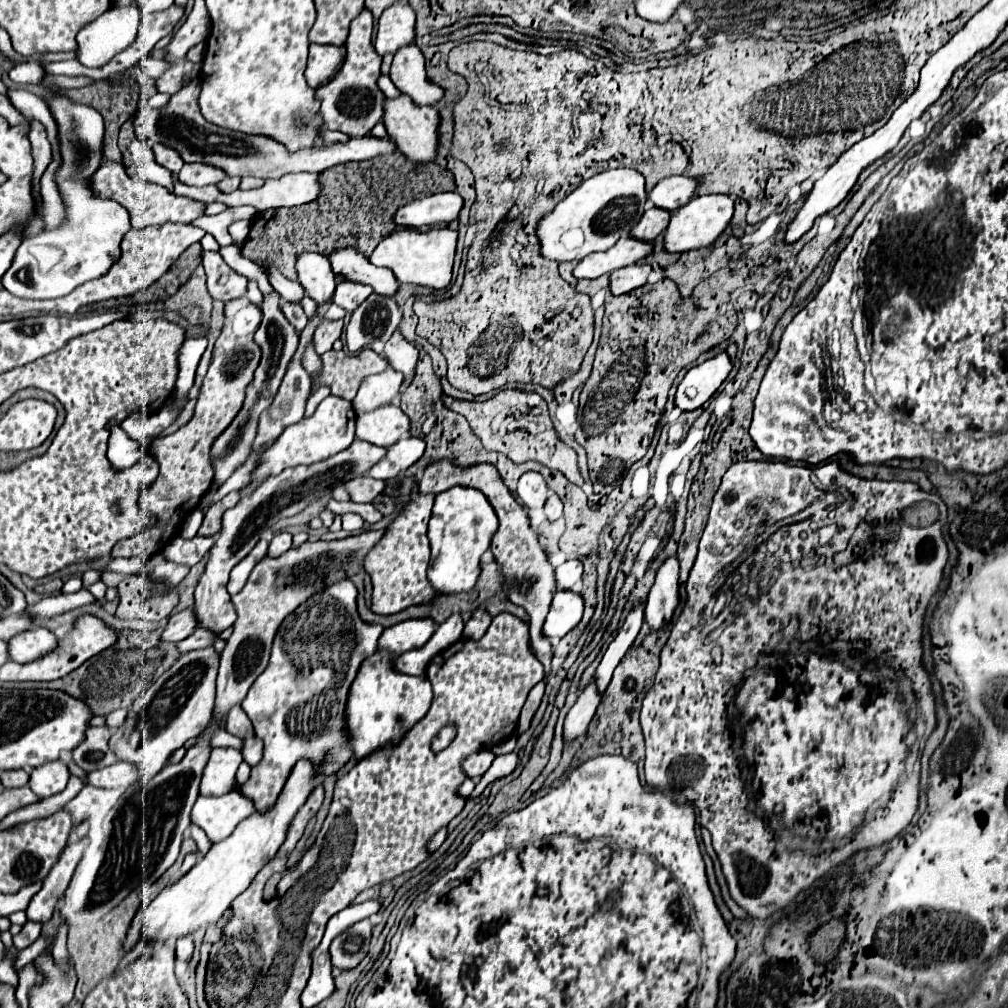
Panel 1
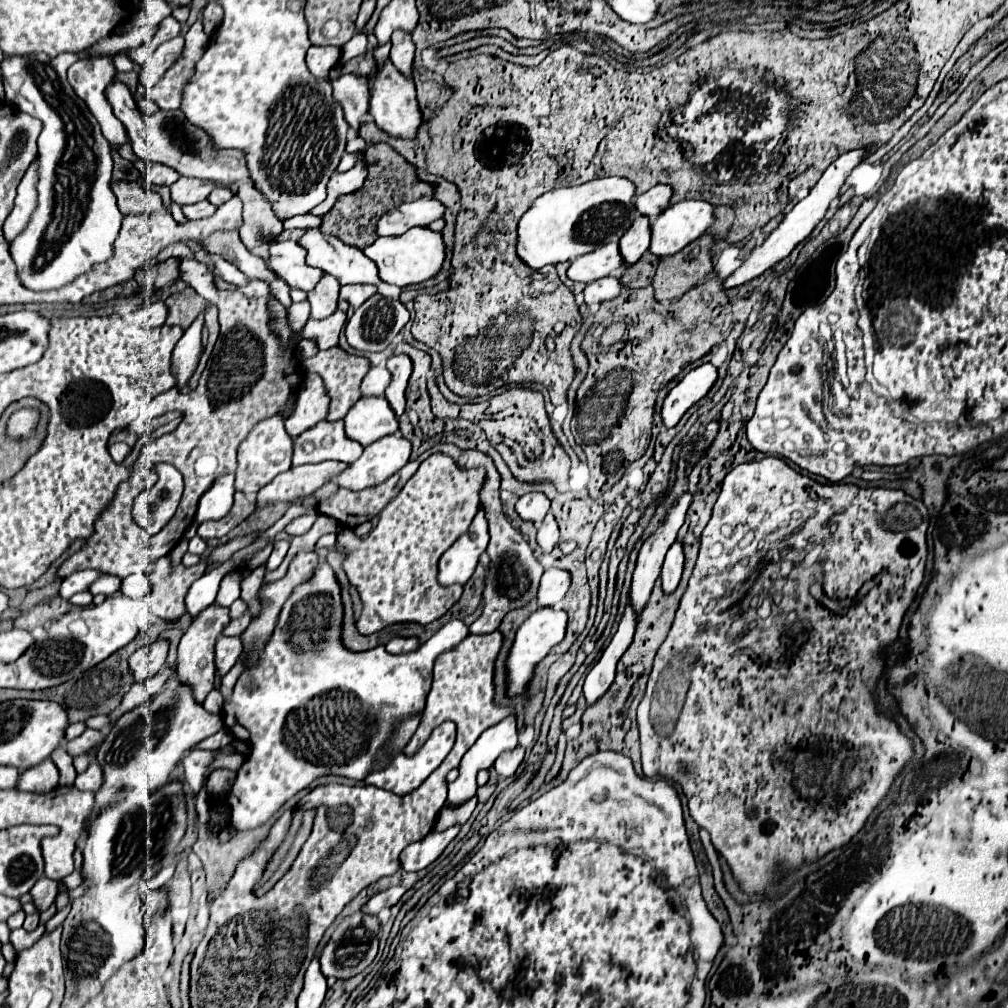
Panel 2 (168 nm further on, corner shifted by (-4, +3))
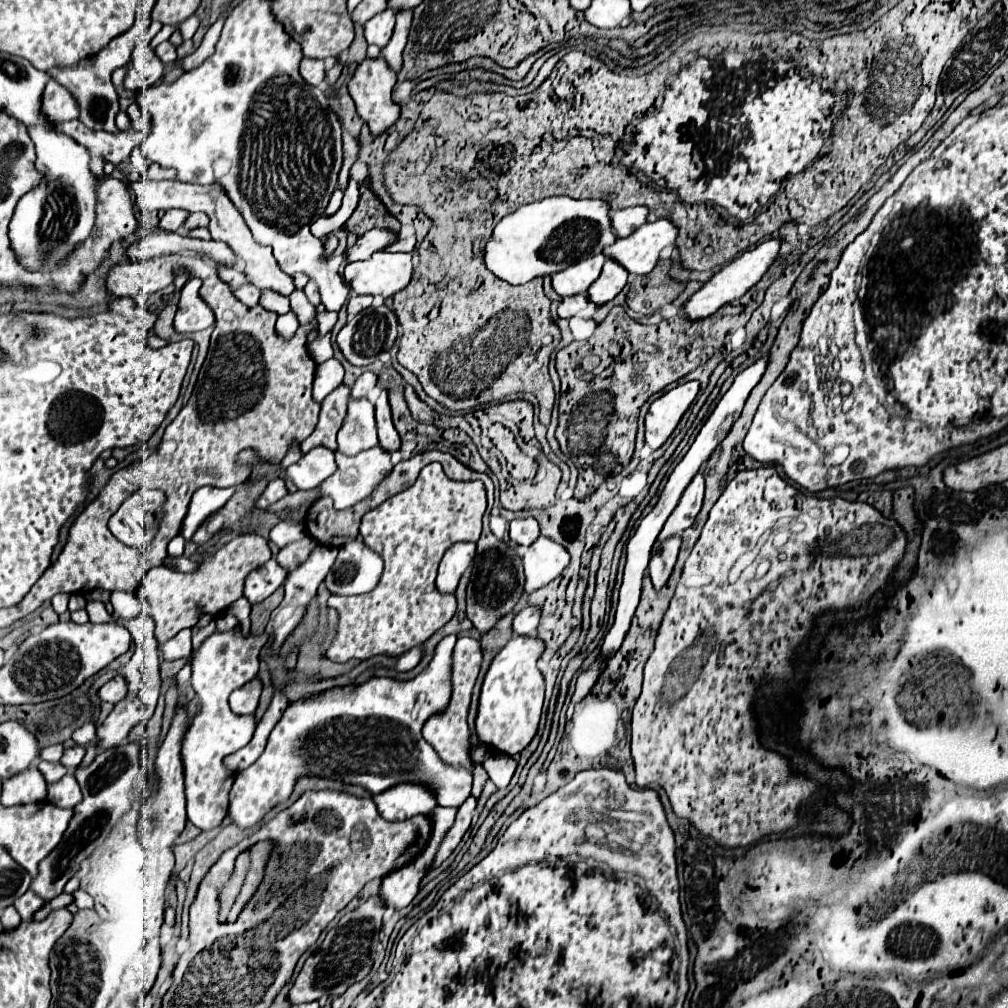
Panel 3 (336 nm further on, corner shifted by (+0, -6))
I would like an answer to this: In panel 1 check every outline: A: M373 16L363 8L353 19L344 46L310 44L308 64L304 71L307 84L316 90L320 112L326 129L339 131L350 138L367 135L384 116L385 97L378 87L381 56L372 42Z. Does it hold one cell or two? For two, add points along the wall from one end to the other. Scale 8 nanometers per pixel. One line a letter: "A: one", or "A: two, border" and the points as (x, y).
A: two, border (344, 45), (345, 56), (341, 65), (336, 73), (316, 90)

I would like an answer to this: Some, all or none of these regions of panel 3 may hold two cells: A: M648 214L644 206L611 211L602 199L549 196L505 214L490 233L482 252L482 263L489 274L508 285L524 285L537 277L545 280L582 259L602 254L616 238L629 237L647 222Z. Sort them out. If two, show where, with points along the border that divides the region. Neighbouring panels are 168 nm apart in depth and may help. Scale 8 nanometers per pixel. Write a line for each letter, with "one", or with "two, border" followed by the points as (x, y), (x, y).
A: two, border (611, 211), (608, 214), (609, 224), (616, 237)

